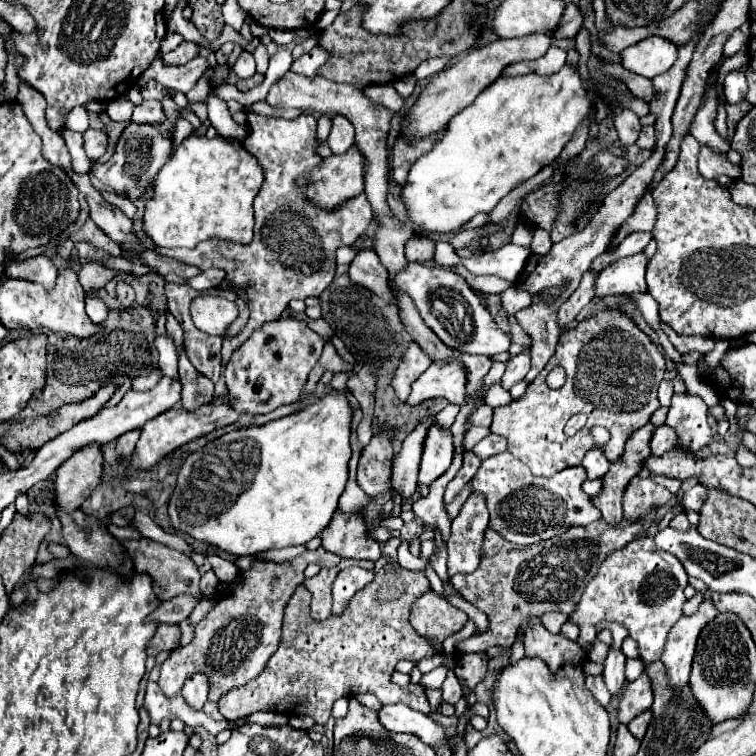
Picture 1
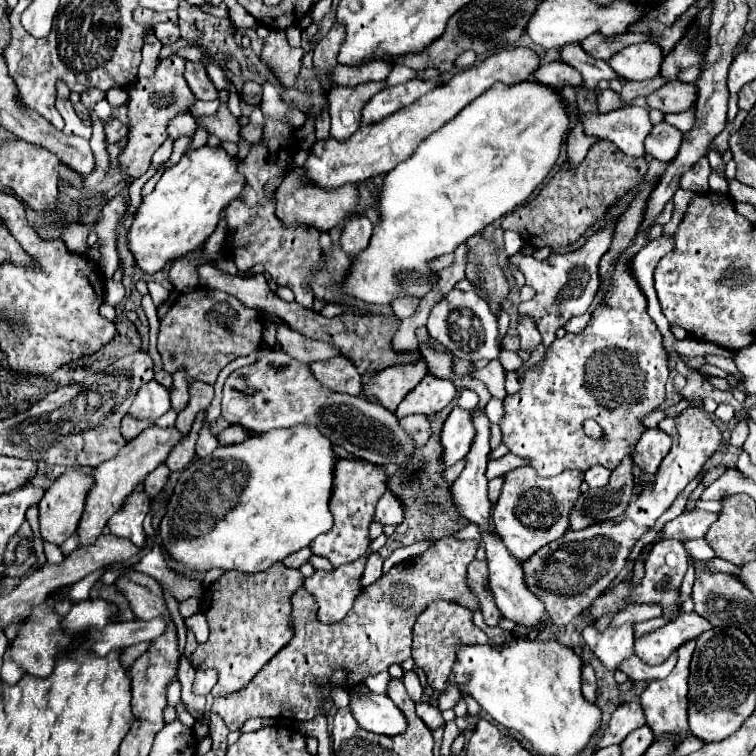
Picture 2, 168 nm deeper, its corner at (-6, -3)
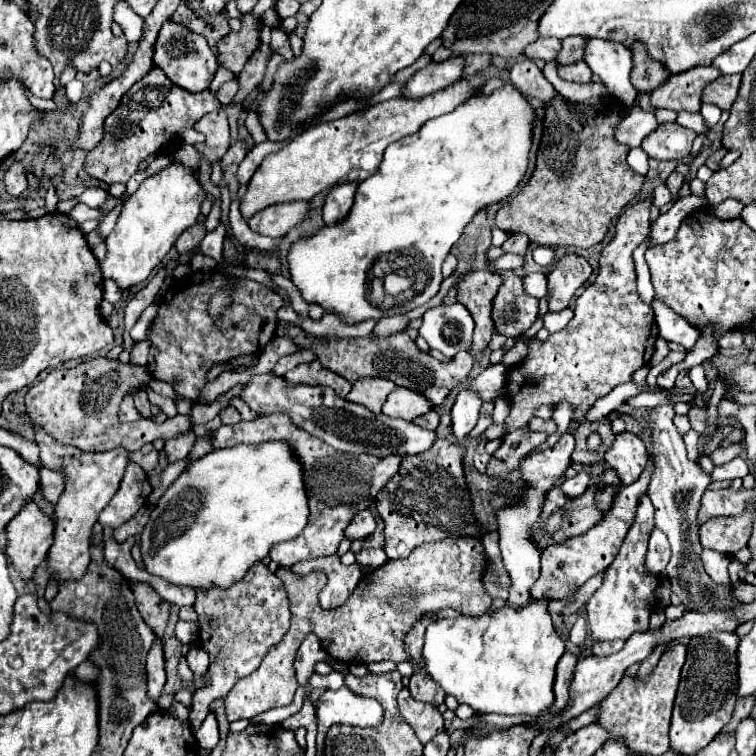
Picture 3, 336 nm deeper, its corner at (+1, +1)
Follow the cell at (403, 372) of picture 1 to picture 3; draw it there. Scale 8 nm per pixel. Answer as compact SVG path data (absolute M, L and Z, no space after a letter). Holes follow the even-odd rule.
M364 378L364 380L358 380L350 394L346 396L348 402L354 402L354 404L362 404L366 406L370 412L378 414L388 392L392 392L394 384L390 380L384 380L384 378Z

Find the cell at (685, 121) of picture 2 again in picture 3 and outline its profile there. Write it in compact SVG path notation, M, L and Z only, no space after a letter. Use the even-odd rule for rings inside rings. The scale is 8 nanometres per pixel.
M680 112L678 114L678 120L676 120L680 126L686 126L690 130L694 130L696 134L704 134L708 130L702 114L688 114L688 112Z

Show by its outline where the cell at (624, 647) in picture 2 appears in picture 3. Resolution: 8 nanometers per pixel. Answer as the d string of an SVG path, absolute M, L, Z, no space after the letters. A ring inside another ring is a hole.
M644 494L638 502L638 510L634 522L620 546L616 560L608 566L602 578L602 586L592 594L586 604L588 626L592 632L592 640L628 640L634 632L646 632L650 614L656 606L656 588L660 586L660 578L654 578L646 568L646 546L648 536L654 528L652 520L652 502Z

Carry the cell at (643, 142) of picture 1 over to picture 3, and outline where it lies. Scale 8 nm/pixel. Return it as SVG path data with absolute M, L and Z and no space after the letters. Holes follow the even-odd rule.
M660 124L652 136L644 138L642 148L654 160L682 160L690 154L696 132L680 124Z

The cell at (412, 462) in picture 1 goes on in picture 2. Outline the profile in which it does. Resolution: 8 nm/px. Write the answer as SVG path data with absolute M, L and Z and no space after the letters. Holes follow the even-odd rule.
M387 490L375 510L375 520L381 524L401 524L405 520L405 504L399 496L395 496L391 490Z

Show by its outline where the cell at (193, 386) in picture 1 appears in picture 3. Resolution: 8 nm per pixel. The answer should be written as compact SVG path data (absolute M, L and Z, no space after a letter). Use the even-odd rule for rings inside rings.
M188 432L188 434L184 434L184 436L178 436L178 438L168 440L168 442L164 444L164 454L166 454L168 464L172 464L172 462L176 462L176 460L184 460L184 458L188 456L190 448L194 446L194 442L196 442L194 432Z

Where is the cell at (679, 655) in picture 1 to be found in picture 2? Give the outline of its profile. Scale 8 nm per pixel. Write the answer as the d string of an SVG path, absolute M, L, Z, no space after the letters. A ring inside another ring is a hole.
M695 640L685 642L683 646L677 648L677 666L673 668L673 672L665 678L665 680L653 680L649 682L649 686L643 690L641 694L641 704L645 710L645 718L647 724L651 726L655 738L659 738L663 732L671 732L671 734L679 734L681 738L687 734L687 692L689 692L689 662L695 650Z

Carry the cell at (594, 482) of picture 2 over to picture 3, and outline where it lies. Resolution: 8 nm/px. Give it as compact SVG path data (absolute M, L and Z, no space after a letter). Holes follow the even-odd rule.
M578 472L578 476L564 480L558 488L560 488L562 496L576 498L576 496L580 496L580 494L584 494L584 492L586 492L586 488L588 488L588 484L590 484L590 482L592 482L592 478L588 476L588 472Z

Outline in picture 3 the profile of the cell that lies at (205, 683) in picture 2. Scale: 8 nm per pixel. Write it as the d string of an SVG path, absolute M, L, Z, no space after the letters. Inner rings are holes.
M192 644L190 652L186 654L186 660L188 660L188 666L190 666L190 670L194 672L196 678L206 674L206 670L208 670L208 652L204 648Z

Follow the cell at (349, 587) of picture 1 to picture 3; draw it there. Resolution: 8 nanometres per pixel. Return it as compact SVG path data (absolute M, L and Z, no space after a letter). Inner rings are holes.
M370 548L370 550L360 550L356 554L356 562L362 566L372 566L372 568L380 568L386 562L386 554L382 548Z

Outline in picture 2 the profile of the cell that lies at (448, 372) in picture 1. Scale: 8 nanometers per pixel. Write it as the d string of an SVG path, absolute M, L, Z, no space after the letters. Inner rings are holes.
M427 374L417 384L417 388L409 392L409 396L399 404L395 416L397 418L405 418L409 414L429 416L443 410L449 402L453 402L455 396L457 396L457 388L451 380Z

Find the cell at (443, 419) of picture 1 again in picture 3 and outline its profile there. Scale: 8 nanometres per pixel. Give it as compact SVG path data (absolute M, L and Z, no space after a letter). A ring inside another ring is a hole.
M496 364L496 366L488 366L476 380L472 380L468 384L470 390L480 392L480 396L486 402L492 402L498 398L498 390L502 388L502 374L506 372L504 364Z

